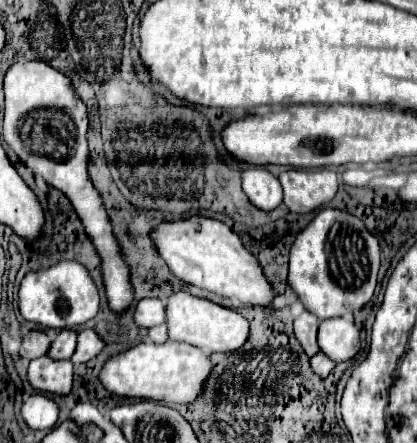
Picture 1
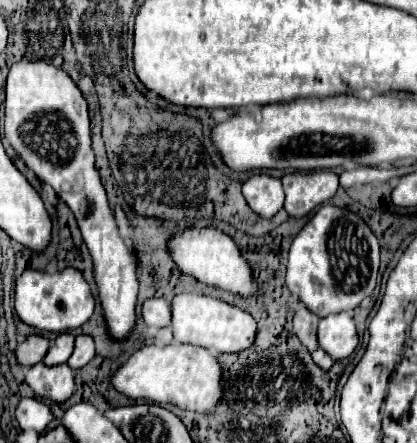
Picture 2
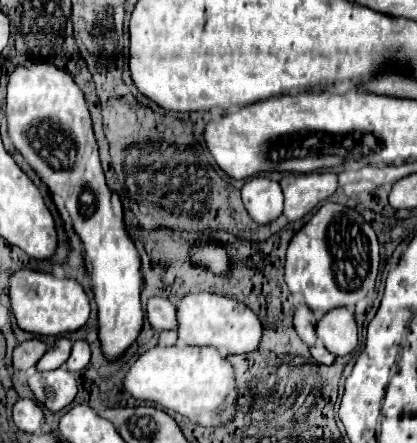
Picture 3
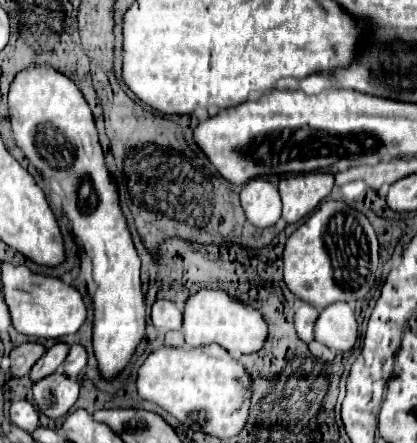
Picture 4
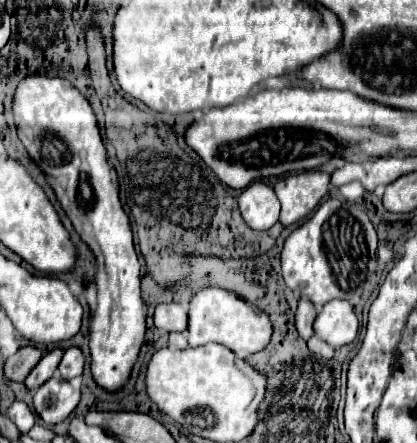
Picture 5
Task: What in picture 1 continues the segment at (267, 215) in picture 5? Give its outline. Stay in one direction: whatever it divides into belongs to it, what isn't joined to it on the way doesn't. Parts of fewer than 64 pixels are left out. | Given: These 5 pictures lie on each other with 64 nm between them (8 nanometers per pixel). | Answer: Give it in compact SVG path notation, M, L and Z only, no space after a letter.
M250 166L242 172L242 190L254 206L266 212L282 202L282 186L278 178L262 166Z

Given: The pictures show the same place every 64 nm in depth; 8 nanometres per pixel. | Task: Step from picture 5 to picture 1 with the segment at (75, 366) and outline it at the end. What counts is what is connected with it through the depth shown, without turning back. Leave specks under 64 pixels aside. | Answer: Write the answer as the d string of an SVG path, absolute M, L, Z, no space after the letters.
M82 330L78 332L78 346L76 346L76 352L74 356L70 358L74 364L82 364L82 362L88 362L90 358L94 358L102 348L106 346L106 342L100 338L100 334L96 330Z

